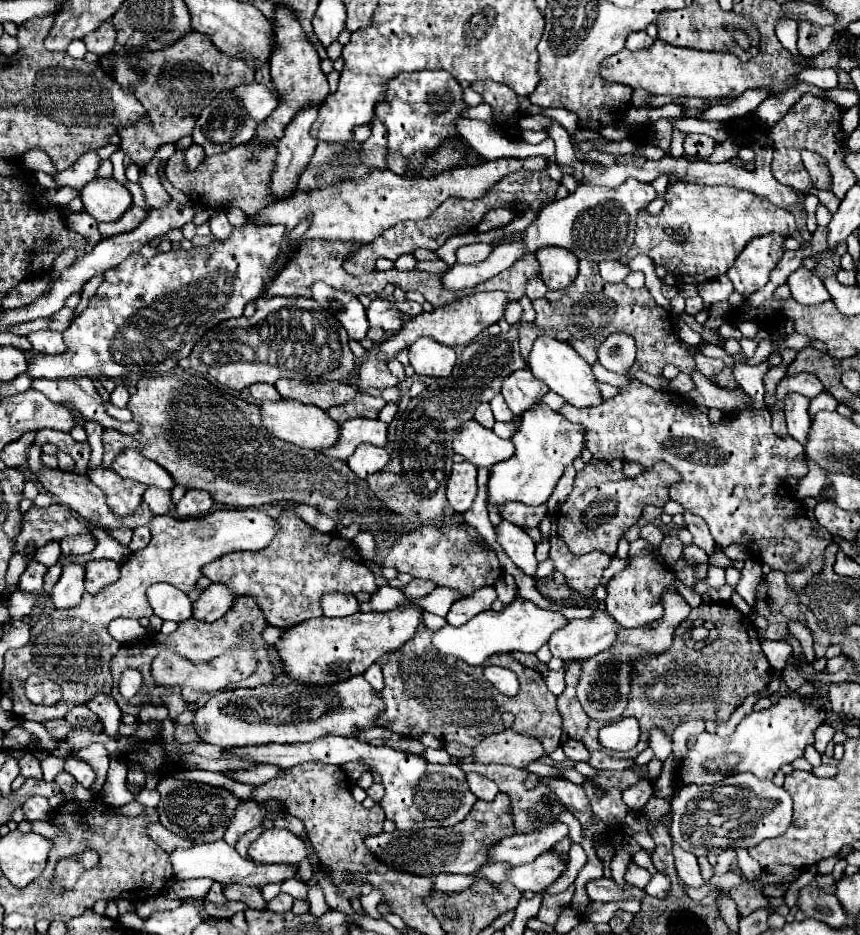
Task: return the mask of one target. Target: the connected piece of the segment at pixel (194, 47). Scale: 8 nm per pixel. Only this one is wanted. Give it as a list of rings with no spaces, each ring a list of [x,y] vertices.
[[[196,32],[186,34],[174,46],[160,52],[140,52],[136,70],[140,70],[144,76],[132,88],[132,92],[144,106],[146,116],[140,118],[140,122],[120,126],[116,132],[122,138],[120,144],[128,162],[140,168],[152,160],[160,146],[176,144],[180,138],[192,134],[200,112],[216,98],[218,92],[234,90],[236,86],[250,84],[254,80],[254,70],[246,62],[220,54],[212,46],[210,38]]]

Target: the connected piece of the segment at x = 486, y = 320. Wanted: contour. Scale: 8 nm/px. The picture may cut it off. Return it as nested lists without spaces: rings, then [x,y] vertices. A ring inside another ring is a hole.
[[[480,292],[480,294],[472,294],[468,298],[462,298],[460,302],[452,302],[448,306],[442,308],[434,308],[432,312],[422,312],[418,316],[414,316],[412,320],[408,320],[404,324],[404,328],[386,338],[380,346],[378,346],[378,358],[382,362],[390,362],[392,358],[396,358],[404,348],[408,348],[410,344],[414,344],[418,338],[432,338],[444,346],[460,346],[460,344],[470,344],[472,338],[476,334],[480,334],[484,328],[496,324],[502,316],[504,316],[504,308],[506,308],[508,300],[504,298],[504,294],[498,292]]]

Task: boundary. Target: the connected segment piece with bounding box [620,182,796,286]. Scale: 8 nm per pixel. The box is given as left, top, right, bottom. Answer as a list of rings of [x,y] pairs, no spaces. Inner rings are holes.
[[[668,184],[664,194],[664,208],[660,214],[650,214],[646,208],[640,210],[636,218],[636,238],[628,256],[622,256],[620,262],[628,266],[628,262],[636,254],[646,254],[652,258],[656,266],[656,274],[662,284],[704,284],[716,276],[726,274],[726,270],[734,264],[736,256],[744,250],[744,244],[750,238],[764,236],[770,232],[778,232],[788,236],[796,230],[794,216],[760,198],[748,190],[736,190],[732,186],[698,186],[698,184]],[[680,224],[690,226],[690,238],[686,244],[676,244],[664,228],[678,228]]]

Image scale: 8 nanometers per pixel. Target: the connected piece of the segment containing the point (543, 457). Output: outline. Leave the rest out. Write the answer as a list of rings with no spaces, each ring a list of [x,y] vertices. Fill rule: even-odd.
[[[534,406],[522,414],[522,424],[512,436],[516,442],[516,454],[510,460],[498,462],[490,468],[488,480],[488,502],[506,504],[506,502],[524,502],[526,506],[546,504],[554,492],[566,466],[580,456],[584,448],[584,428],[580,424],[566,422],[558,412],[546,406]]]

